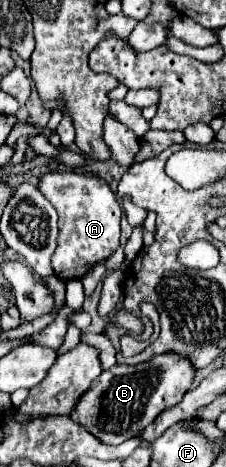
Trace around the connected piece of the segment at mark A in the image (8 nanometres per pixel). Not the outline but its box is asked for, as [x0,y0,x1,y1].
[38,172,122,280]

